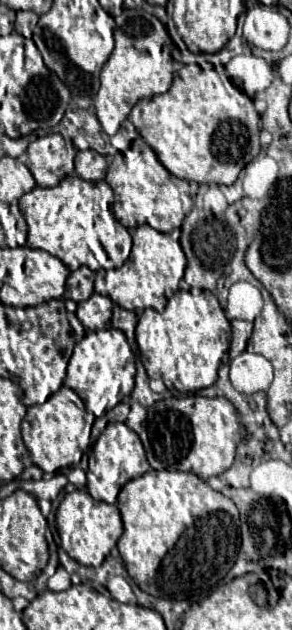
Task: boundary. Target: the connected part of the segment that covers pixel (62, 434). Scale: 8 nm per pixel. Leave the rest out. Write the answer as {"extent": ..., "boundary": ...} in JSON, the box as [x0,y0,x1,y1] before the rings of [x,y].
{"extent":[21,387,96,473],"boundary":[[[61,387],[57,393],[53,393],[45,403],[41,405],[31,405],[27,409],[27,415],[23,417],[21,423],[21,435],[23,441],[31,453],[31,459],[37,467],[41,467],[45,473],[55,473],[63,467],[69,467],[75,463],[75,455],[80,457],[81,452],[85,453],[90,448],[89,436],[96,417],[88,412],[83,405],[83,401],[79,399],[79,395],[75,391],[71,391],[69,387]]]}

